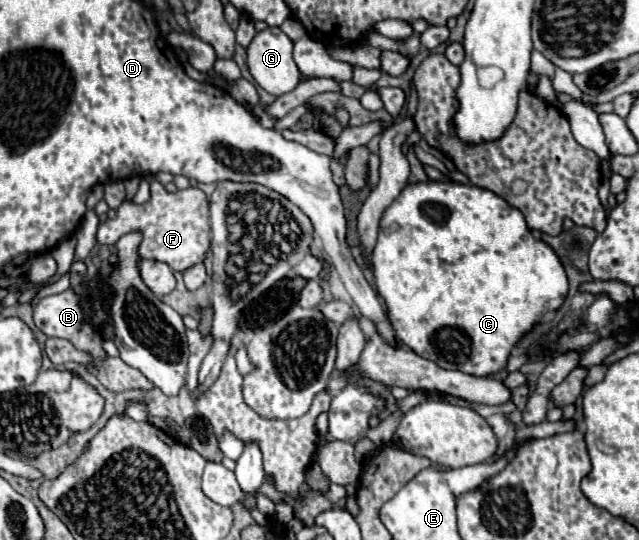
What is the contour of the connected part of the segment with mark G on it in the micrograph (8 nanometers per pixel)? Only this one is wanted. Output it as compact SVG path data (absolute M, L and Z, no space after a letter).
M280 28L258 32L246 52L250 74L266 92L282 96L300 82L300 70L292 60L292 40Z

